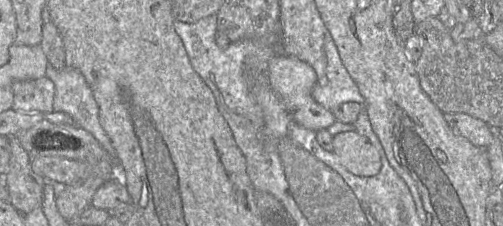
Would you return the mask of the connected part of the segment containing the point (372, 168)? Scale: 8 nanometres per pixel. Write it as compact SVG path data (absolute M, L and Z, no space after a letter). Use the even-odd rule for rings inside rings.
M356 131L333 137L333 150L343 167L360 177L372 177L381 170L381 158L375 147Z

